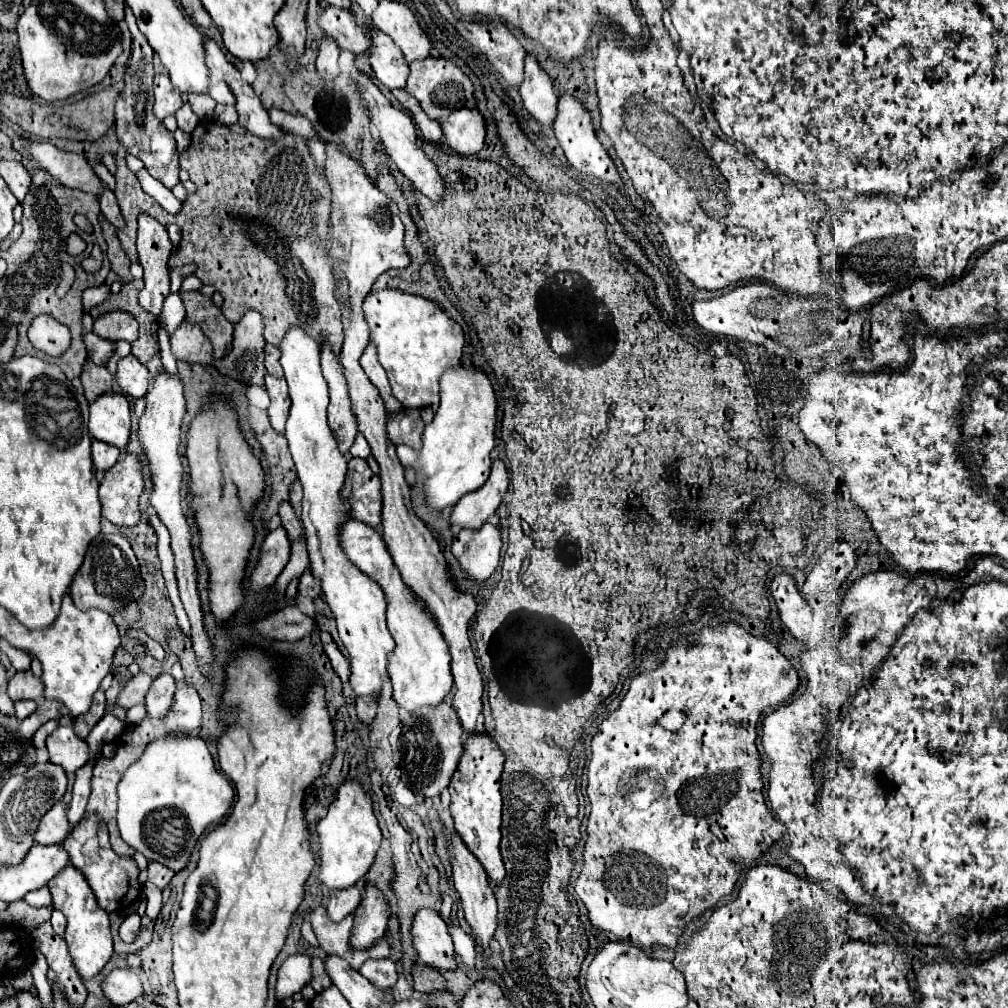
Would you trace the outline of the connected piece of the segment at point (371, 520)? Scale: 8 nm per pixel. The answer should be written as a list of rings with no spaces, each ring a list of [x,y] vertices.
[[[352,458],[348,462],[348,480],[342,496],[352,504],[352,518],[362,520],[372,528],[380,528],[380,478],[370,470],[366,460]]]

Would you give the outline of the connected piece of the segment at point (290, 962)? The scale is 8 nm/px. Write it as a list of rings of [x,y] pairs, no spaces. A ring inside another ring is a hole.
[[[294,954],[292,958],[286,958],[286,962],[278,970],[276,998],[278,1000],[290,998],[294,992],[300,992],[310,982],[310,978],[312,978],[310,956]]]

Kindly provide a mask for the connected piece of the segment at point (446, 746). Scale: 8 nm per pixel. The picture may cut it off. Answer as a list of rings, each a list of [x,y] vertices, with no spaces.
[[[450,696],[438,706],[424,706],[410,714],[398,738],[398,766],[402,770],[402,780],[414,794],[422,794],[424,798],[438,796],[444,788],[448,788],[462,754],[462,736],[466,730],[462,728],[458,714],[448,700]]]

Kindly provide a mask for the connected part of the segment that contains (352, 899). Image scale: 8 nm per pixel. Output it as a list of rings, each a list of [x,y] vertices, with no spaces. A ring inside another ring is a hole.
[[[350,886],[344,890],[328,890],[328,916],[340,922],[346,914],[354,912],[360,904],[360,890],[358,886]]]

